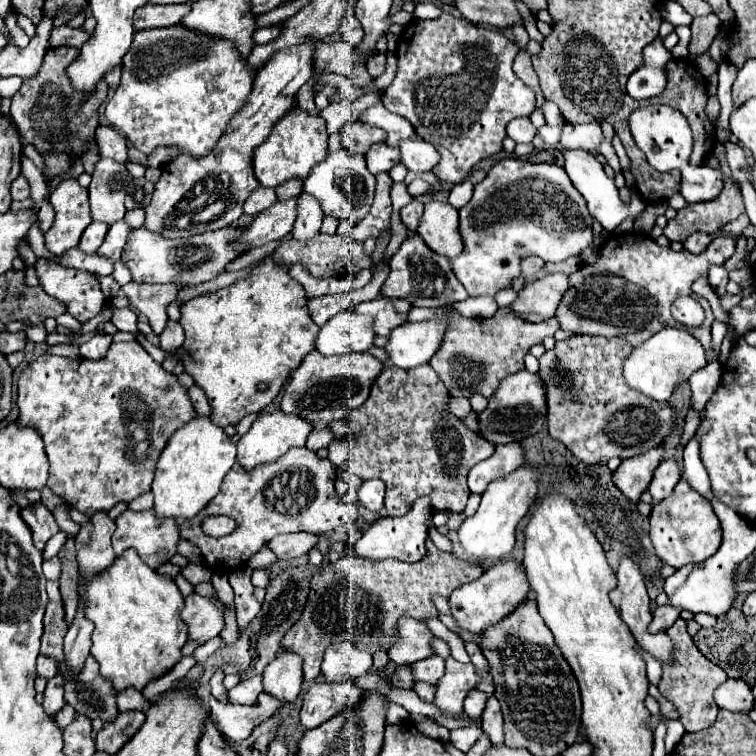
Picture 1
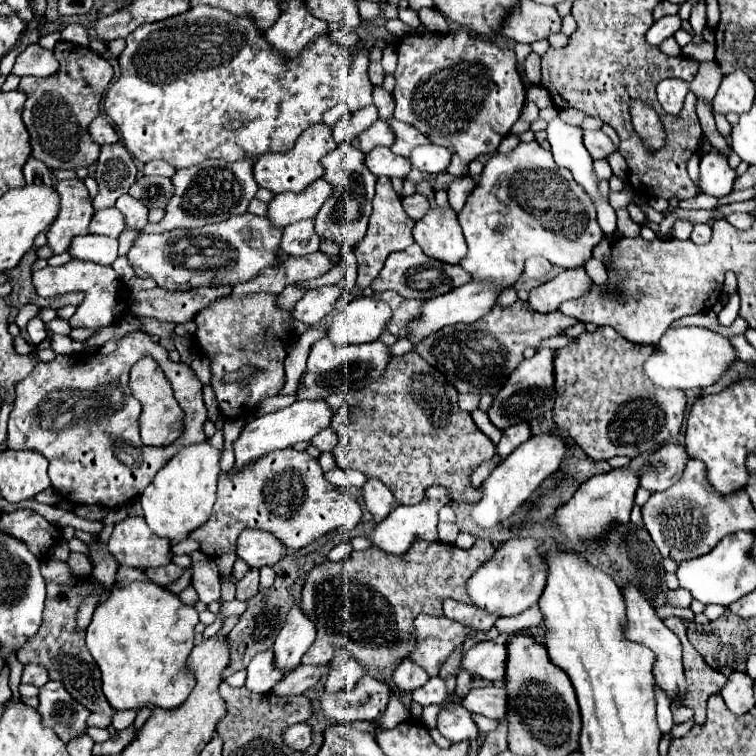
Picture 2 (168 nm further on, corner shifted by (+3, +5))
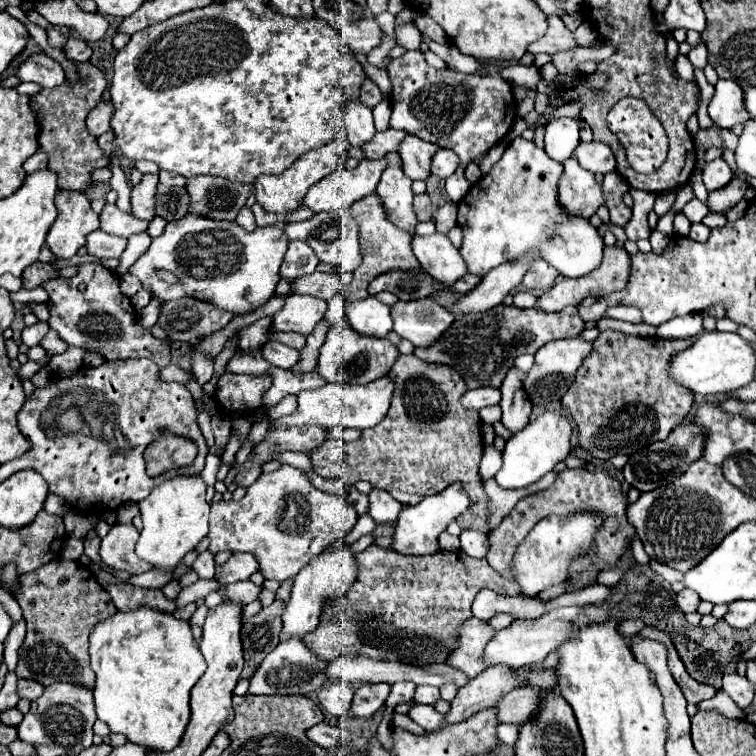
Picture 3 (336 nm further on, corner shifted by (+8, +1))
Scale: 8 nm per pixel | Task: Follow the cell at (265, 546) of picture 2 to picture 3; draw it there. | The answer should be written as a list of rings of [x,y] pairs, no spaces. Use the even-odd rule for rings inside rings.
[[[234,553],[226,563],[216,565],[214,579],[220,585],[226,587],[230,583],[248,579],[256,571],[258,571],[258,561],[254,559],[254,555],[250,555],[250,553]]]

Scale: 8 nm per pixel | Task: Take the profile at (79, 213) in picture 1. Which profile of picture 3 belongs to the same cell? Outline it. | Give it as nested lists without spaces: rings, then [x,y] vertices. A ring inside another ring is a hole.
[[[58,191],[58,217],[46,237],[48,249],[56,259],[70,259],[86,245],[86,237],[100,227],[100,217],[92,211],[86,193]]]

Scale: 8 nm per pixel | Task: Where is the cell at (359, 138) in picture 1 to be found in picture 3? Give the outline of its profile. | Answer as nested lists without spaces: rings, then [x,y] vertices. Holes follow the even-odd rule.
[[[386,129],[382,133],[376,133],[370,143],[366,143],[362,149],[368,159],[382,159],[390,151],[398,151],[400,141],[404,141],[408,133],[398,131],[398,129]]]

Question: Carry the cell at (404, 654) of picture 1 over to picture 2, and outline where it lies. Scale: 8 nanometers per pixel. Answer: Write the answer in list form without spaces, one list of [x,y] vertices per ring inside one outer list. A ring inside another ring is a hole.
[[[419,615],[413,621],[415,627],[415,649],[411,651],[409,659],[417,665],[421,665],[431,677],[439,675],[439,667],[443,661],[451,655],[455,647],[463,643],[471,629],[463,627],[457,621],[451,621],[447,617],[431,617],[431,615]]]

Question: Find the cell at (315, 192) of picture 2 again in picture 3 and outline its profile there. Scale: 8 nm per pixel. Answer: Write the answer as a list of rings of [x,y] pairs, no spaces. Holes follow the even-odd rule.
[[[364,159],[356,169],[338,167],[334,173],[312,185],[304,197],[304,207],[310,207],[316,213],[348,209],[348,205],[360,197],[374,193],[384,169],[386,159]]]

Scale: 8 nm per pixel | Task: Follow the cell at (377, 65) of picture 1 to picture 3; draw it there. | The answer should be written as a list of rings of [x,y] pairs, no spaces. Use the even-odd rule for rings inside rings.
[[[366,79],[362,85],[362,93],[360,93],[360,101],[364,101],[364,105],[368,105],[370,109],[374,109],[380,101],[382,101],[382,93],[376,87],[376,83],[372,79]]]

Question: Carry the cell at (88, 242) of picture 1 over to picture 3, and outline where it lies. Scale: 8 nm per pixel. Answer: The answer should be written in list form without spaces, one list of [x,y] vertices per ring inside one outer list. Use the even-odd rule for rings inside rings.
[[[106,205],[100,215],[100,221],[102,221],[102,227],[100,227],[102,231],[110,235],[120,235],[120,237],[142,233],[150,225],[150,221],[140,221],[138,217],[132,217],[132,213],[120,211],[116,205]]]

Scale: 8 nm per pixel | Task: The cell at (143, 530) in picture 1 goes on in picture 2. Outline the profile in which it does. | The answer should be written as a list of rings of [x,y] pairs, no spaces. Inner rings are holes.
[[[125,517],[121,523],[115,525],[113,535],[109,539],[109,551],[115,555],[115,559],[121,565],[147,569],[147,567],[159,567],[171,563],[171,541],[165,541],[165,537],[157,537],[147,525],[143,517]]]

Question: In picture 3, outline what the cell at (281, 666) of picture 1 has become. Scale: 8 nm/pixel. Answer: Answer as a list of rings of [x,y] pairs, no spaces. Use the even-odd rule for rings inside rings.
[[[340,545],[334,551],[324,551],[318,557],[314,557],[310,563],[306,563],[294,579],[292,595],[282,615],[284,637],[300,639],[304,633],[314,631],[320,613],[324,609],[324,601],[334,601],[336,597],[344,597],[344,593],[348,593],[348,589],[352,587],[354,579],[356,579],[356,555],[352,553],[350,545]]]

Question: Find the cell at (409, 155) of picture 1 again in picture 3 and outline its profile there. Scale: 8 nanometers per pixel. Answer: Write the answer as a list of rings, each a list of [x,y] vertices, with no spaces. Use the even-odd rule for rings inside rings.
[[[440,149],[432,159],[432,175],[438,175],[440,179],[450,177],[458,169],[458,165],[460,165],[458,161],[460,159],[456,157],[456,153],[452,153],[448,149]]]

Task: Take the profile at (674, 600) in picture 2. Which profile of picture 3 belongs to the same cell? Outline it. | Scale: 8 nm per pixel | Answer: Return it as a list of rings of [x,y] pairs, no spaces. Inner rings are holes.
[[[684,589],[684,591],[678,593],[676,603],[678,603],[678,607],[680,607],[684,613],[694,613],[694,611],[698,611],[700,597],[698,597],[698,593],[692,591],[692,589]]]

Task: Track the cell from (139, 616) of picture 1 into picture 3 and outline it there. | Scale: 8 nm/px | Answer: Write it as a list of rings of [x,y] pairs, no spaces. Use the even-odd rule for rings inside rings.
[[[144,607],[130,613],[118,611],[94,627],[90,657],[96,673],[94,709],[110,733],[120,733],[148,751],[174,749],[190,721],[190,689],[206,671],[190,625]]]

